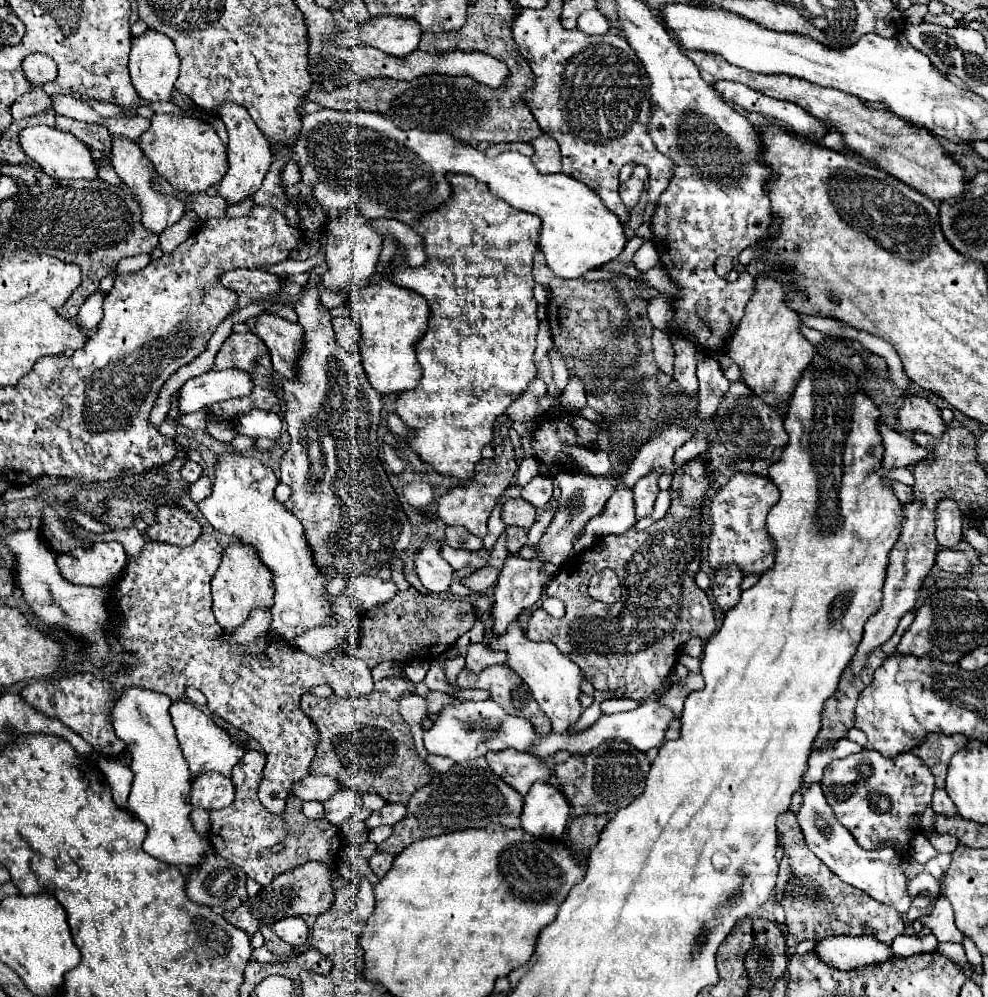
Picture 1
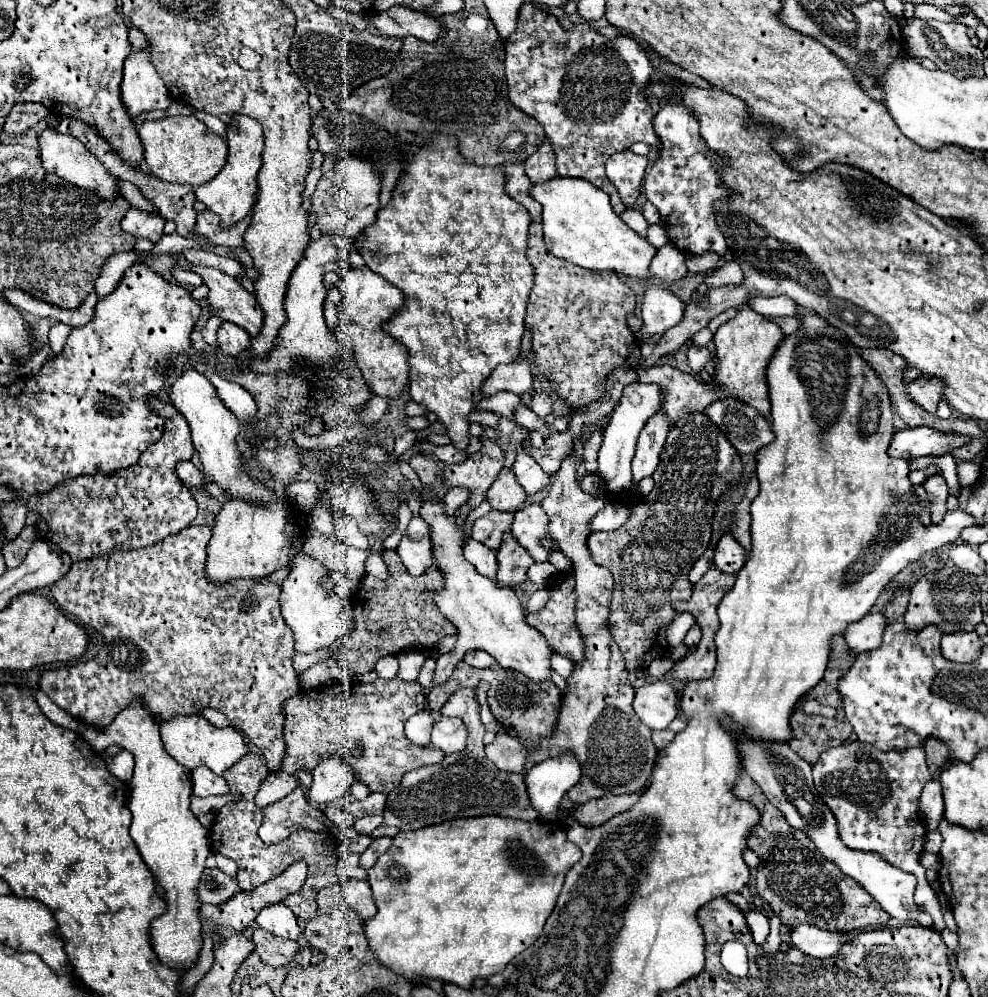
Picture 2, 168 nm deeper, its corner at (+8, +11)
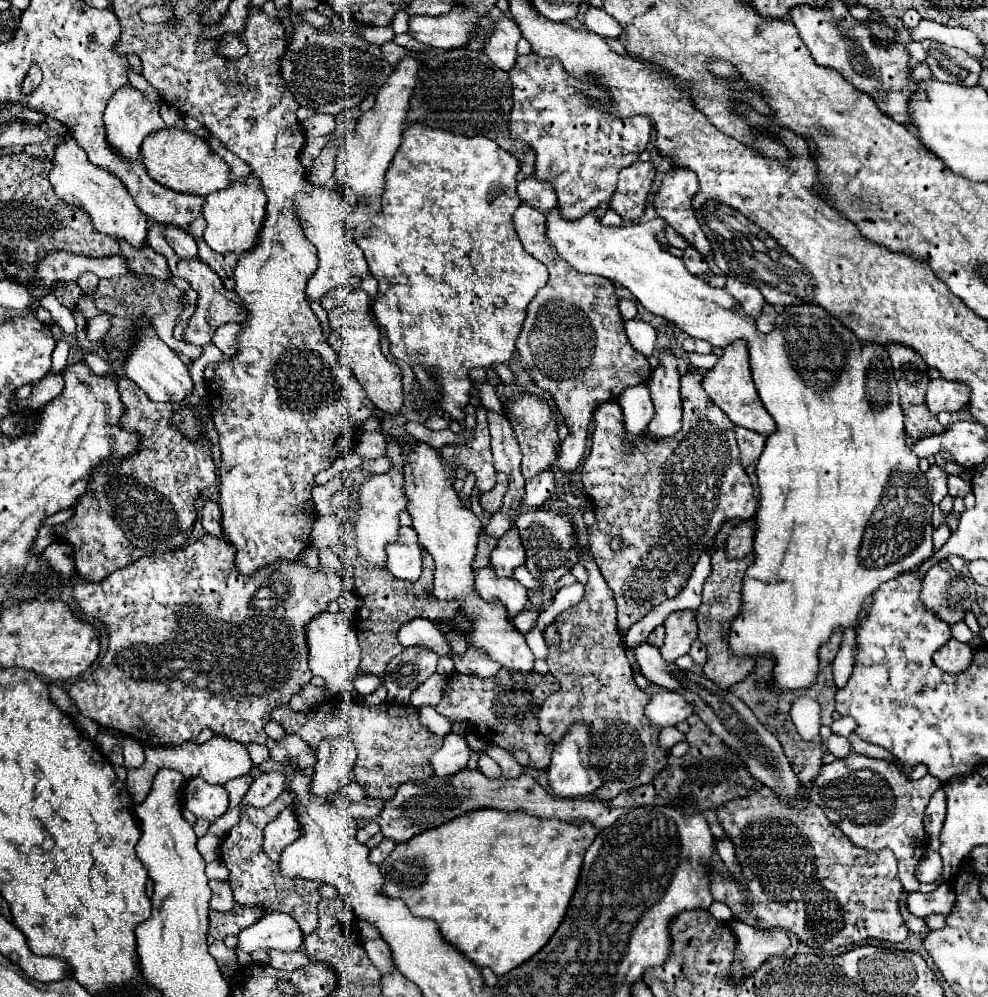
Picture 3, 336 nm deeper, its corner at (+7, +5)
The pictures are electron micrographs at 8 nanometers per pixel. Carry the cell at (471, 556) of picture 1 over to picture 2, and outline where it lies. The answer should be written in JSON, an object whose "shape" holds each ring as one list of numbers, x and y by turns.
{"shape":[[469,539,463,547,463,555,469,563,473,563,477,567,477,571,483,575,483,577,489,577,495,581,495,575,497,575,497,559,495,559,495,553,491,549,487,549,485,545,481,545,479,541,473,541]]}

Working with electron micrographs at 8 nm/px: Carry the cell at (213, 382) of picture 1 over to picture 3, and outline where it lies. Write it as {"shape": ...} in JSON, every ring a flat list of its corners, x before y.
{"shape":[[312,189,312,193,298,193,296,195,298,205,298,217,302,221,304,235,308,241,318,249,318,269,308,281,306,295,308,301,320,301,330,289,340,285,360,285,360,277,368,275,368,265,362,255,362,249,346,235,346,217,352,211,352,205,348,199,342,197,336,189]]}

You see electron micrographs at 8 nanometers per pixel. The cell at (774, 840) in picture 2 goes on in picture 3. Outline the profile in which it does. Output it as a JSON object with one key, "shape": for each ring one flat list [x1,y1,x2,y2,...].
{"shape":[[768,787,732,799,718,807,716,813,736,845,736,857,754,903,748,913,744,887,740,883,732,887,732,879,724,879,714,871,710,875,714,901,726,903,736,919,756,929,780,927,794,933,802,943,824,951,864,939,902,943,908,937,898,903,903,886,892,851,860,851,814,803,806,815,796,815]]}

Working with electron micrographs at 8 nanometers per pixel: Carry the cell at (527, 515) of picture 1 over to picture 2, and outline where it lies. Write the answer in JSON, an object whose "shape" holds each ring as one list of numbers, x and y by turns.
{"shape":[[507,467,501,469,499,477,487,491,487,501,491,503,493,509,497,511,517,511,523,507,525,501,525,491,515,479,515,473]]}

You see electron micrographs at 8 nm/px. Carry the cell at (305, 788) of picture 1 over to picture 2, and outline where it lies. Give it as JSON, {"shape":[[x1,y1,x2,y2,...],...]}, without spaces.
{"shape":[[273,771,259,785,259,791,255,795,255,805,259,809,265,809,267,805,271,805,271,803,287,797,297,785,299,785,299,781,297,781,295,775,289,775,285,771]]}

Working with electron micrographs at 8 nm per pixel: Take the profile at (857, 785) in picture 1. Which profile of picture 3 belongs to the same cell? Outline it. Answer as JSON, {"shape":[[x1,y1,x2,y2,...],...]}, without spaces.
{"shape":[[850,753,840,761,822,765,820,775,814,779,810,791,810,801,824,807,824,813,836,827,864,851,882,851,892,849,898,859,898,877,905,891,912,890,912,882,918,882,914,876,916,863,928,847,926,833,922,827,924,809,936,789,940,789,940,779,926,775,918,781,906,779,892,761,870,759,860,753]]}

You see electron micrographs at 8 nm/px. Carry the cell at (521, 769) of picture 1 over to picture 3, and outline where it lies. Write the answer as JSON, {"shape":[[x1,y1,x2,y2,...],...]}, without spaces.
{"shape":[[482,755,482,757,480,757,480,761,478,761,478,769,480,769,486,777,500,777,500,775,502,775,500,765,498,765,494,759,490,759,488,755]]}

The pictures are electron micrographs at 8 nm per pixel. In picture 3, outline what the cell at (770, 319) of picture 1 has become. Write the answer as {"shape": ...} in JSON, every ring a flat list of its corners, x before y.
{"shape":[[734,341,724,347,724,353,714,369,710,369,702,379,704,391,710,391,710,399,728,415,734,425,760,431,762,435,770,435,776,429,774,419,766,415,762,401,758,399,758,391,754,391,754,379,750,379,750,355,746,351,746,341]]}

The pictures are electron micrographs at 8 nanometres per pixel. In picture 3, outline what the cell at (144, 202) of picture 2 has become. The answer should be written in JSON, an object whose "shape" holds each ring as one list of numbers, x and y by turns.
{"shape":[[150,225,148,227,148,245,152,245,158,253,162,253,166,259,168,259,168,267,170,267,170,273,176,275,176,277,182,277,186,279,194,291,198,291,198,307,196,307,196,313,190,317,188,321,188,329,184,333,184,339,192,345,200,345,204,347,206,343,210,343,216,327,224,325,224,323,244,323,248,319,248,311,246,307,240,303,240,297,236,291,228,291,224,289,224,283,222,279,204,263,204,261,198,261,198,259,192,259,192,261,184,261,180,259,178,255,174,255,172,247,166,243,166,237,164,237,164,229,160,225]]}

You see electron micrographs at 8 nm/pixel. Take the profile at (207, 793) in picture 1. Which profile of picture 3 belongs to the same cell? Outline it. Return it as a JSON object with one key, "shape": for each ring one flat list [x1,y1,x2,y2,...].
{"shape":[[202,777,188,779,184,785,184,809,212,823,228,809,228,791,222,785,210,785]]}

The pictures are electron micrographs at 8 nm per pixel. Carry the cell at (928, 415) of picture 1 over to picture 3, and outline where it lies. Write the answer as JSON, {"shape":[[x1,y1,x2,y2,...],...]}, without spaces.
{"shape":[[942,377,932,379,928,383,928,391,926,391,926,405,930,409,930,413,940,413,940,411,958,411,968,403,968,389,966,385,962,387,962,383,954,383,954,381,946,381]]}

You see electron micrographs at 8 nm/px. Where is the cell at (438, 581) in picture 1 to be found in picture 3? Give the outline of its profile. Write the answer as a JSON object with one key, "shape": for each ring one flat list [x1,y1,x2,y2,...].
{"shape":[[402,527,396,543,386,547,388,571,404,581,416,581,422,573,422,547,414,527]]}

